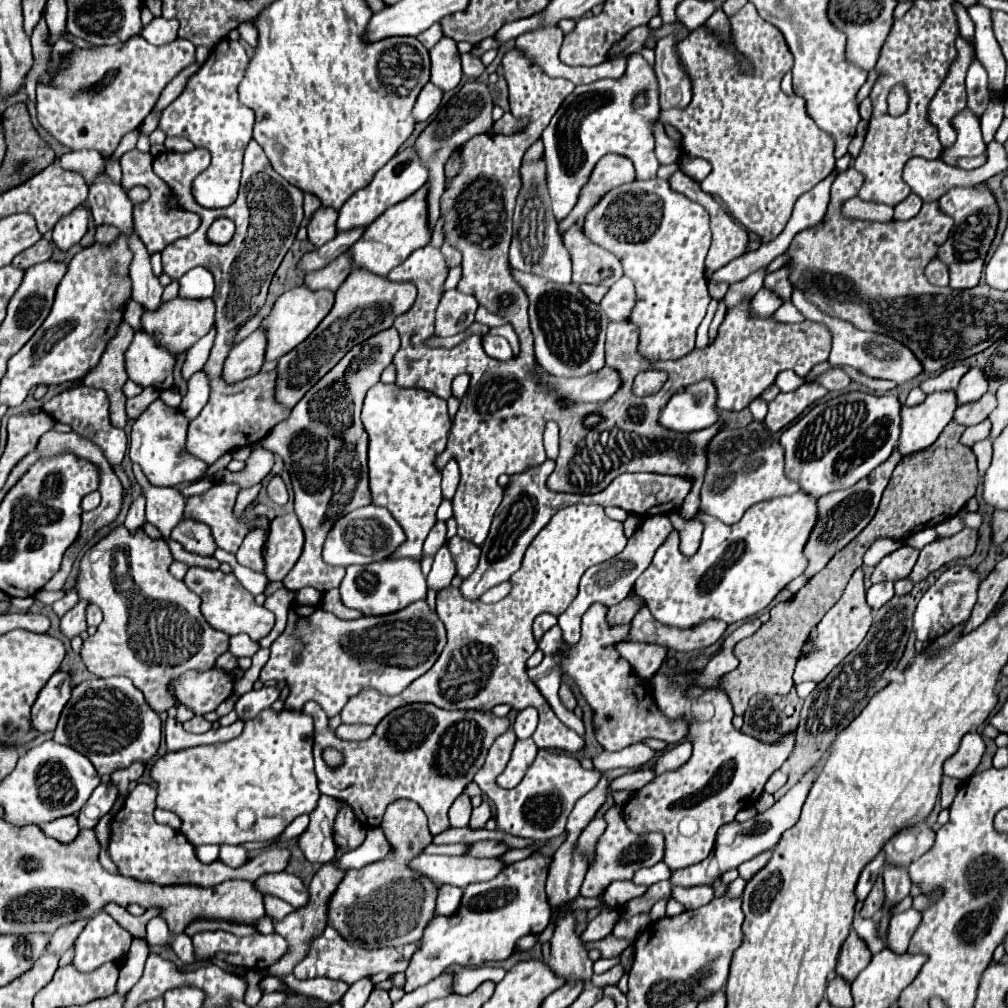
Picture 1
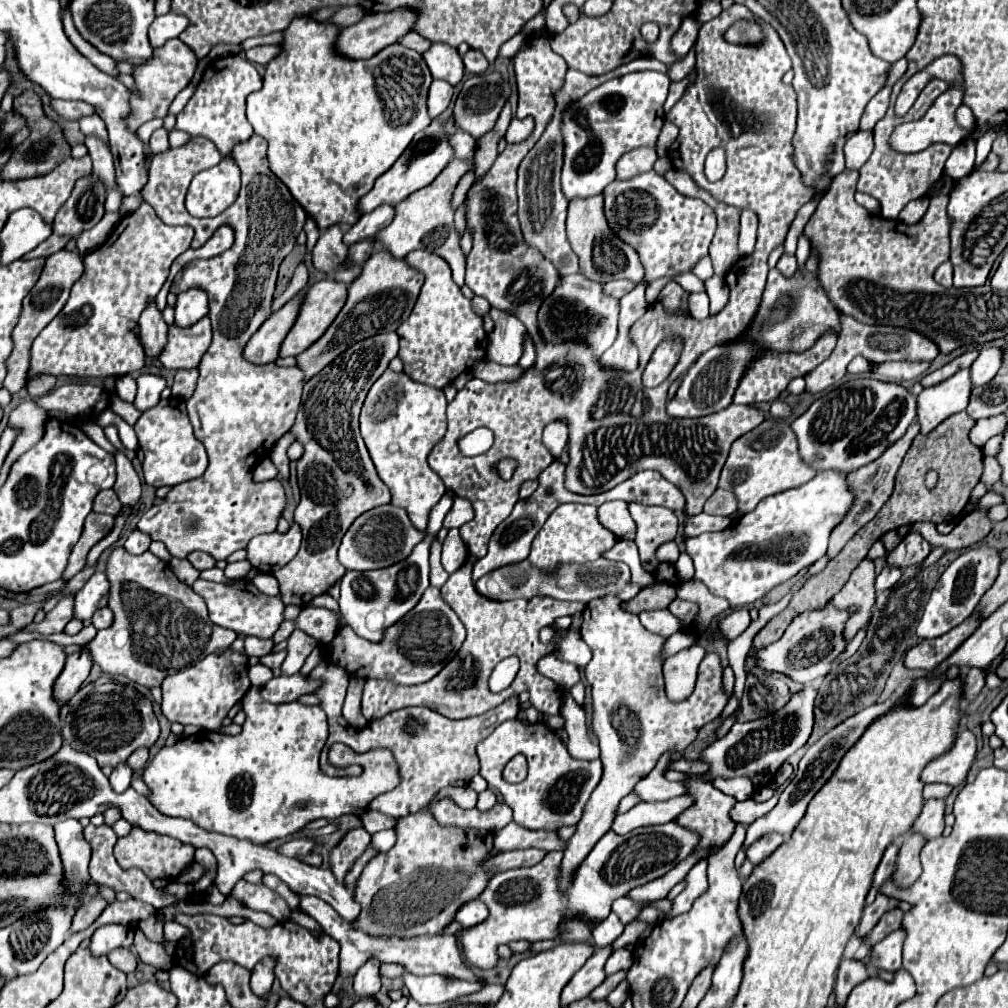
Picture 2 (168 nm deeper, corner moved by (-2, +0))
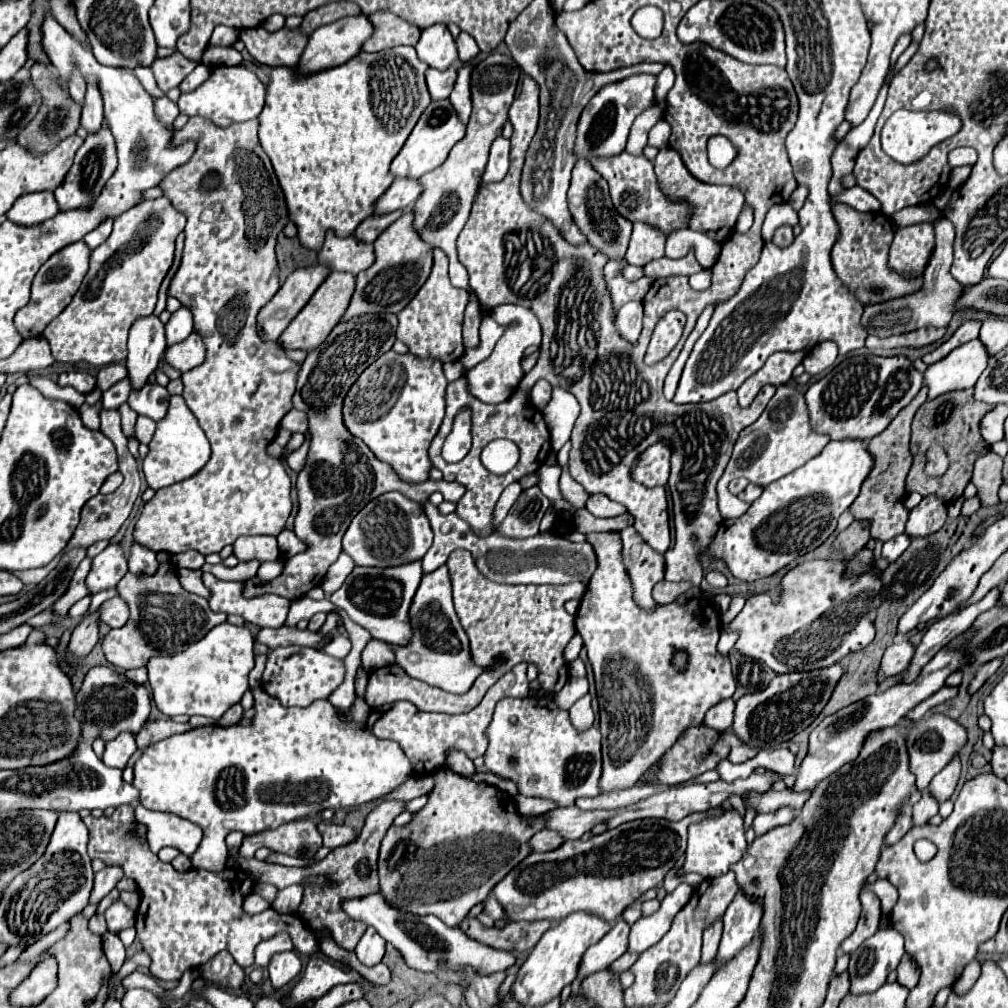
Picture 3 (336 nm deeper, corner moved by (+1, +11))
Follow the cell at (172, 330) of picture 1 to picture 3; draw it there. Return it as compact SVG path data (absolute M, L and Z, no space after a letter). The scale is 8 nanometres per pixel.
M192 331L182 343L170 345L164 351L164 361L184 373L184 371L198 367L204 361L204 353L206 353L206 349L204 349L202 337L198 337L198 333Z

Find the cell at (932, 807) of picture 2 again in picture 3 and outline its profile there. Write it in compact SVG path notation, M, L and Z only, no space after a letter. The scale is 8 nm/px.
M952 759L952 763L948 763L938 775L934 775L934 779L930 781L928 785L928 791L930 795L938 801L938 803L944 803L946 799L950 799L950 795L954 793L956 789L956 783L958 783L958 777L960 777L960 759Z

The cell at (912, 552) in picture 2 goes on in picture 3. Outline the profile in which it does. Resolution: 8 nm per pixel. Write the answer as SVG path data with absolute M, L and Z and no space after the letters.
M928 495L920 501L916 509L910 511L908 523L906 523L906 535L914 537L926 537L938 531L946 521L946 503L934 495Z

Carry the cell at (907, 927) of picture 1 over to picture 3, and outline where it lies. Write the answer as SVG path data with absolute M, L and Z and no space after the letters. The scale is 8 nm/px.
M886 927L886 929L878 929L870 939L866 939L850 957L850 993L872 993L878 987L882 987L886 983L886 977L892 969L898 967L900 957L904 955L904 939L898 931L894 931L894 927Z

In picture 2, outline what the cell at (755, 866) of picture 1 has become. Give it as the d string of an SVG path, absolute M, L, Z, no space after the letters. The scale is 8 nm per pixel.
M771 832L771 834L765 834L763 838L759 838L757 842L753 842L753 846L747 848L747 858L753 862L753 864L759 864L761 860L765 860L775 848L779 848L783 844L785 836L783 834L777 834L777 832Z

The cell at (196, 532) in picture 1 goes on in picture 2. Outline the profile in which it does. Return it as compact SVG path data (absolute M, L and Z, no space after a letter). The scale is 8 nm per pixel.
M195 552L195 554L189 554L189 558L187 558L187 560L189 560L189 562L193 564L193 568L197 568L199 572L215 566L215 560L213 560L209 554L205 554L205 552Z

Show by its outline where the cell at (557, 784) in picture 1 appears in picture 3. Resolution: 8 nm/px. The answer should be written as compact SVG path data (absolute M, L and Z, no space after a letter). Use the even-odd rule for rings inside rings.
M536 697L502 699L486 729L486 739L486 769L502 779L514 781L520 795L542 797L554 801L558 807L568 807L578 797L596 797L600 793L600 731L592 727L578 735L570 725L568 711L558 709L550 697L542 697L542 705ZM512 719L516 721L512 723ZM510 757L516 759L516 767L508 763Z

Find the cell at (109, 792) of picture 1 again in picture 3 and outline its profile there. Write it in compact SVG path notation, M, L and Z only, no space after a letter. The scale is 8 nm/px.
M122 733L122 735L118 735L114 741L110 741L110 743L106 745L106 751L104 751L104 755L102 755L102 761L104 761L108 767L124 769L134 751L136 751L134 735L132 735L132 733Z

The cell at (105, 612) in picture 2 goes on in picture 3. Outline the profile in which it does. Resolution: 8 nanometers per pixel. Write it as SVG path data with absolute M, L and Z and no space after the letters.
M112 597L98 607L100 621L110 627L122 627L128 621L128 605L120 597Z

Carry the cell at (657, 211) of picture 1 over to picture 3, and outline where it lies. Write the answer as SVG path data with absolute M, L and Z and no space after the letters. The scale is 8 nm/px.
M622 153L610 159L594 159L592 167L608 181L610 197L612 197L616 211L630 223L640 221L640 223L658 227L666 237L678 229L690 227L690 217L694 215L694 207L682 199L666 197L666 193L658 185L654 165L644 155L634 157L634 155Z

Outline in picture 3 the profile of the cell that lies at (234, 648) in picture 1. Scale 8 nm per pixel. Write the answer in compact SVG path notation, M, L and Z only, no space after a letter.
M278 627L278 629L260 629L256 641L274 649L284 645L306 645L306 647L320 647L326 637L320 633L312 633L308 629L300 631L296 627Z

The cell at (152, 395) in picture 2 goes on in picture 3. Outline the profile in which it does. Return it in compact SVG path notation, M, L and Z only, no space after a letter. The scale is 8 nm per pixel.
M148 381L146 387L142 387L140 391L130 391L128 405L138 415L146 415L146 417L158 421L158 419L162 419L166 415L168 397L170 397L170 393L166 391L166 387Z

